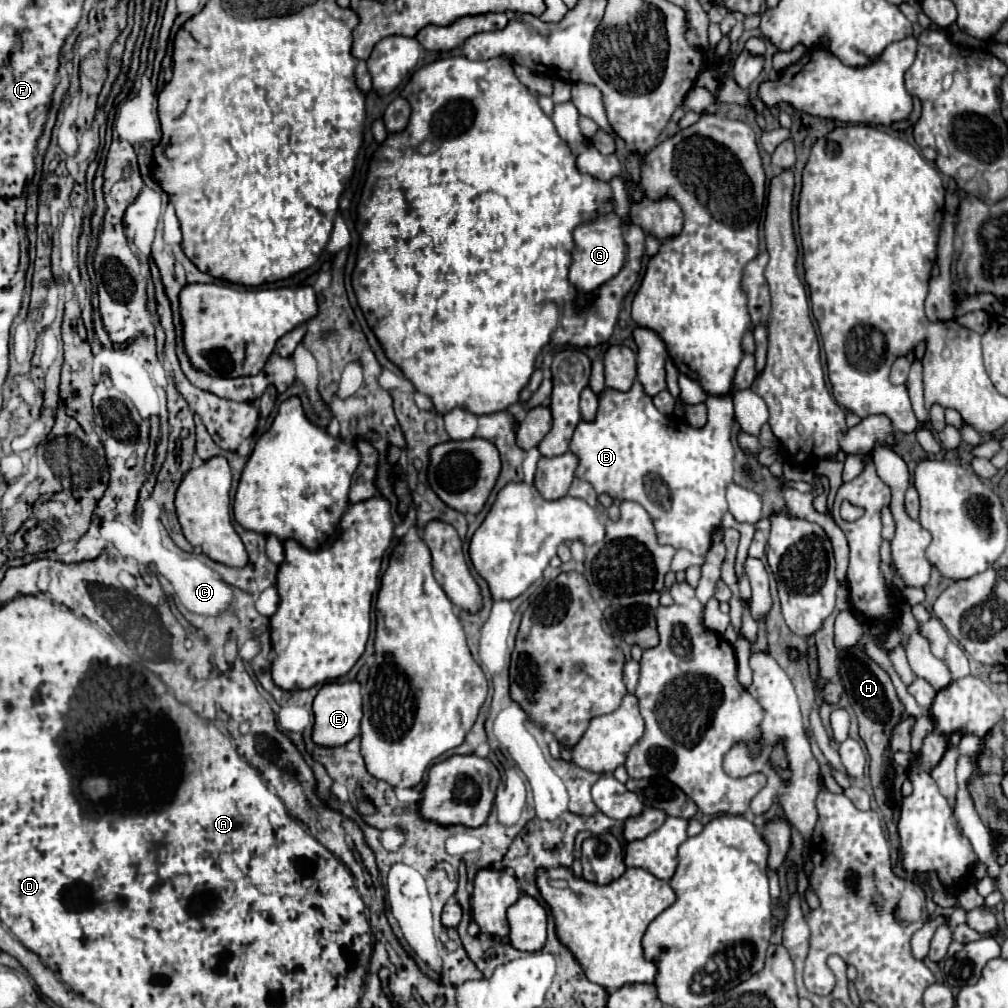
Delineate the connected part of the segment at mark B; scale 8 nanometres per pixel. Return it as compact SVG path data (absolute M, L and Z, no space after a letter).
M635 381L633 387L625 393L605 387L605 391L599 393L599 407L595 419L593 421L581 419L569 443L569 451L579 459L575 475L591 483L597 493L607 493L617 501L625 499L643 505L653 519L653 527L661 545L689 549L697 555L705 555L711 547L711 535L719 527L721 517L727 511L725 491L727 485L733 481L731 467L719 467L719 453L727 455L731 451L729 431L723 431L725 429L723 419L731 417L731 409L733 409L731 395L719 395L719 397L709 395L707 423L705 427L697 429L685 421L661 415L639 381Z

